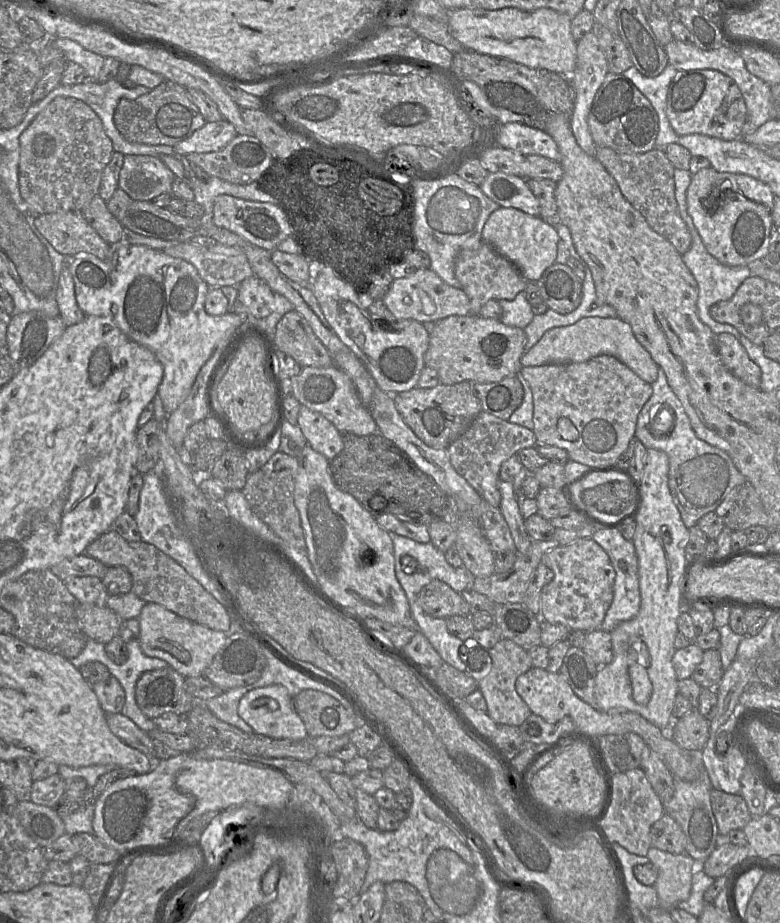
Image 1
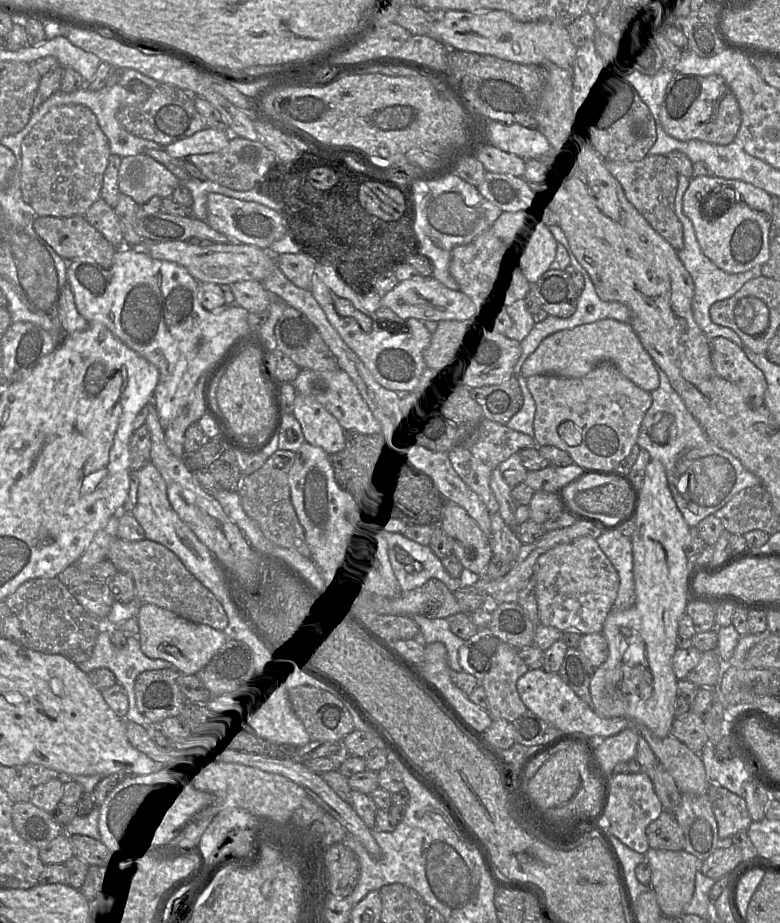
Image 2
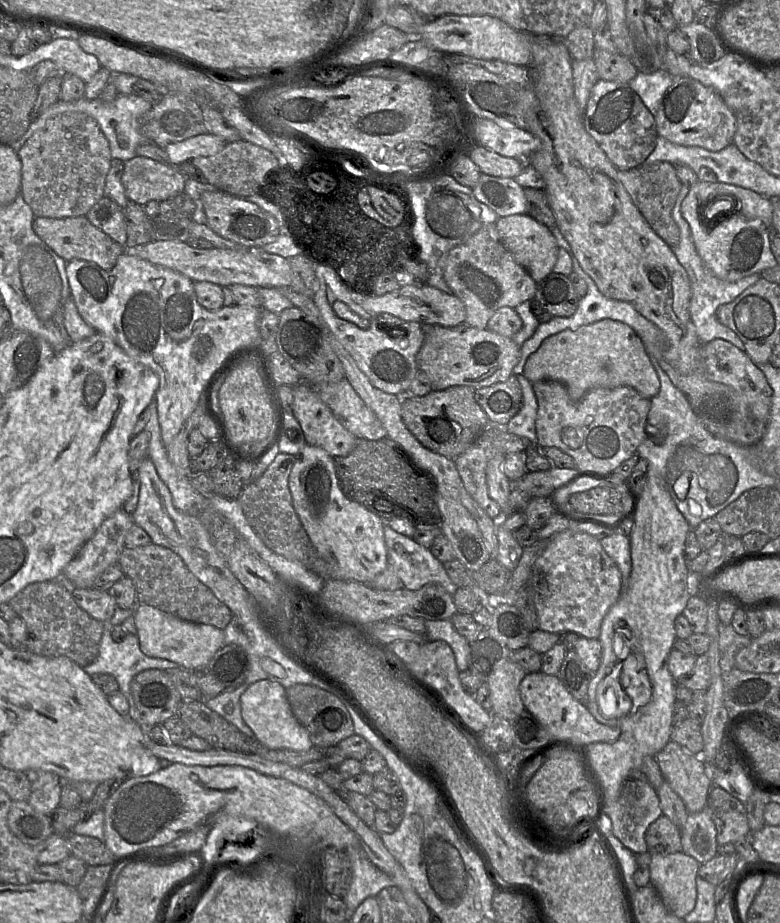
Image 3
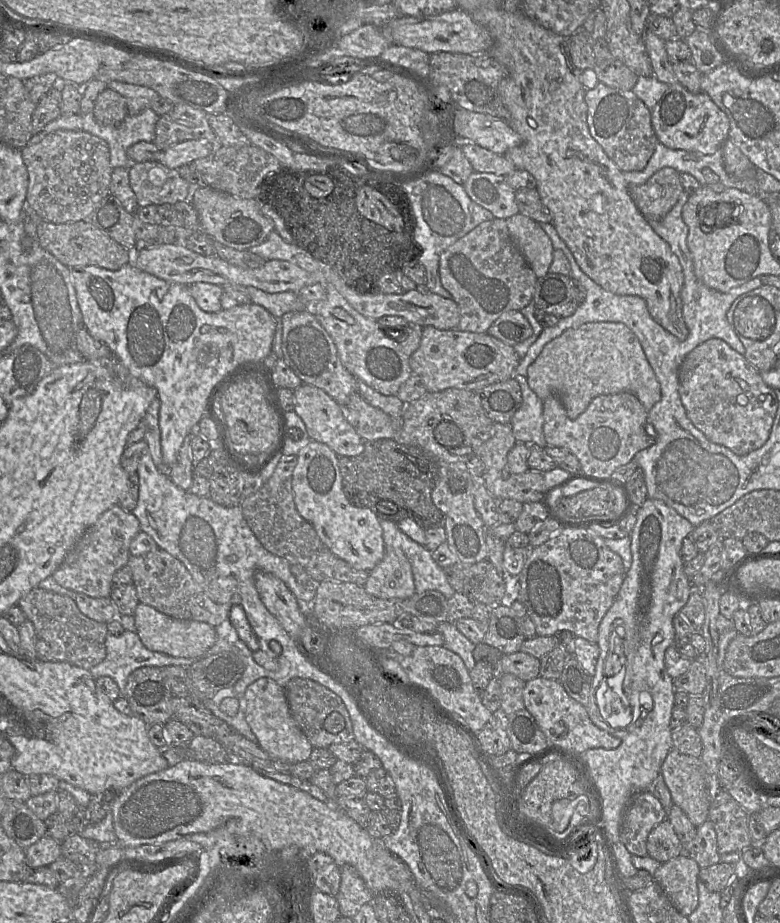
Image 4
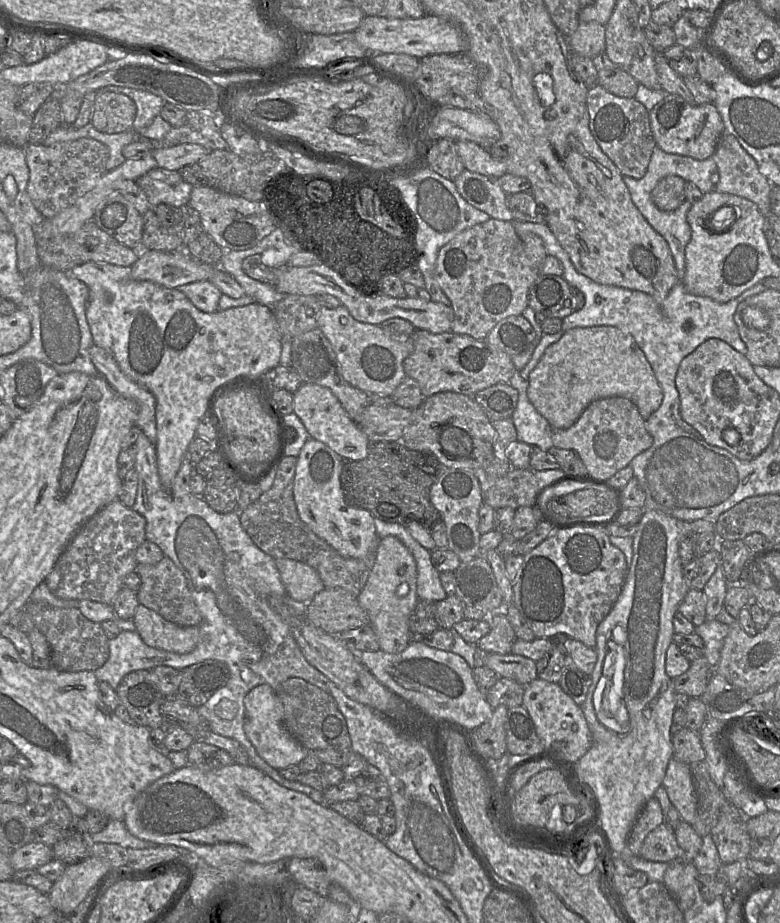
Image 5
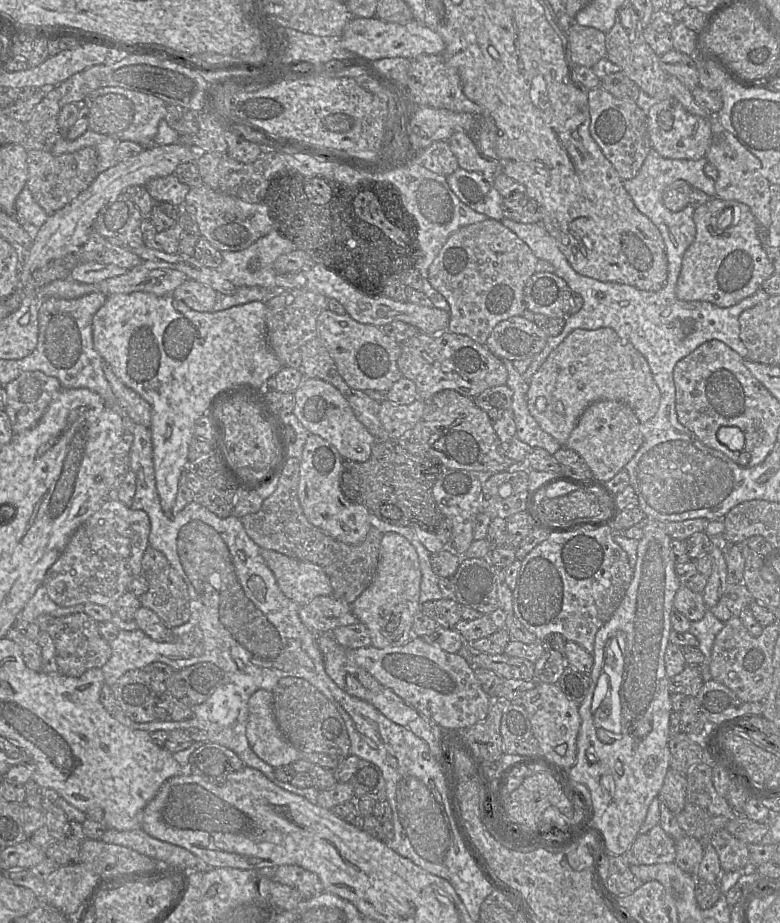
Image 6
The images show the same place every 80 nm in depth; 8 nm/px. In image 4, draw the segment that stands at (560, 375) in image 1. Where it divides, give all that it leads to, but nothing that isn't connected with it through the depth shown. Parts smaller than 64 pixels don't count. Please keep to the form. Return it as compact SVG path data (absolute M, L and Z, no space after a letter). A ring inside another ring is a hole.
M630 392L599 395L592 399L586 410L576 419L570 419L558 396L543 401L543 433L547 446L565 448L579 460L581 471L599 477L611 476L620 466L630 462L636 453L652 446L655 437L647 434L648 412L639 399Z

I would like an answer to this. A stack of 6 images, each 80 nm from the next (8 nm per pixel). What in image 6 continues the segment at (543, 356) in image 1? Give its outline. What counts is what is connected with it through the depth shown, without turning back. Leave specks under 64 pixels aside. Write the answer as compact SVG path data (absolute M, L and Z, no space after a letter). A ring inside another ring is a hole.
M575 329L532 375L527 391L528 410L540 428L564 446L583 410L602 400L626 403L643 423L657 413L660 391L644 356L613 329Z

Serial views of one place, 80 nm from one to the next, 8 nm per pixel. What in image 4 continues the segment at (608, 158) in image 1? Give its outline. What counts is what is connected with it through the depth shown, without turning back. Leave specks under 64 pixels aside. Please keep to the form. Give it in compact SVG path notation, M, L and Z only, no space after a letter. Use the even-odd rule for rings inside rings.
M664 167L654 173L646 183L629 186L631 197L647 220L662 220L674 207L684 191L680 173Z

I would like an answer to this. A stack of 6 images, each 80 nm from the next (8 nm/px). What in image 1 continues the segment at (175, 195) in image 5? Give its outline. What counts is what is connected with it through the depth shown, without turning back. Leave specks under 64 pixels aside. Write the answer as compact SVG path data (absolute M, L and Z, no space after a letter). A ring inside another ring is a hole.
M124 155L118 187L132 200L152 201L162 193L171 192L175 177L159 156Z

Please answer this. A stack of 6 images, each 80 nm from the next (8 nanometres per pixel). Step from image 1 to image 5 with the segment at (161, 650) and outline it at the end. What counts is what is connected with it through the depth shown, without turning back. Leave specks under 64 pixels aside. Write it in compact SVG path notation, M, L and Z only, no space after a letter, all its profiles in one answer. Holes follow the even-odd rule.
M142 604L137 606L133 621L142 640L153 648L187 654L199 642L198 626L179 626Z

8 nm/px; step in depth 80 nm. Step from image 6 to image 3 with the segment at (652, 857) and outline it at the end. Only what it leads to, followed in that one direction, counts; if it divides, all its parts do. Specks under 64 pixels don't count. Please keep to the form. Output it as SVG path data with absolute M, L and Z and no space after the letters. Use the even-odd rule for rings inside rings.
M664 814L647 829L645 840L651 854L672 854L682 851L682 832Z

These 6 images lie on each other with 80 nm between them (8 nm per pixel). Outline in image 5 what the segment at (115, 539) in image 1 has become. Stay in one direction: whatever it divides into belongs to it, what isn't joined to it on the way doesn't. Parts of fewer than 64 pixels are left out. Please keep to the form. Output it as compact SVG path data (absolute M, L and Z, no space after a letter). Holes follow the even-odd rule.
M165 556L154 565L138 563L135 572L141 579L137 592L139 604L179 626L199 626L201 624L202 615L188 588L186 578L169 557Z

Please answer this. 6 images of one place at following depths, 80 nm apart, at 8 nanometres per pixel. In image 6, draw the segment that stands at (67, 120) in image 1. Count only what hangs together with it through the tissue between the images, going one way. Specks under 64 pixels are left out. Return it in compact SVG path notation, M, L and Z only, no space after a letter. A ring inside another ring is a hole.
M86 146L75 152L54 155L52 152L28 151L27 188L34 200L49 215L54 214L83 192L97 177L98 153L94 147Z

